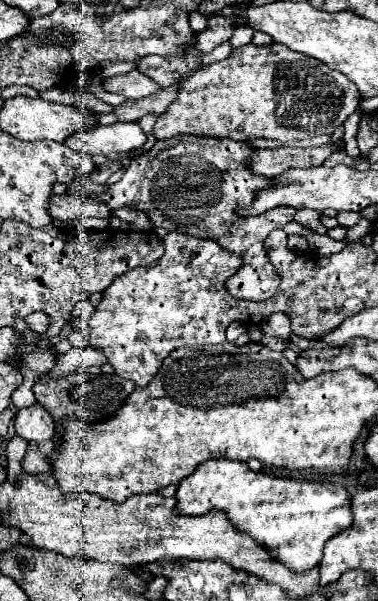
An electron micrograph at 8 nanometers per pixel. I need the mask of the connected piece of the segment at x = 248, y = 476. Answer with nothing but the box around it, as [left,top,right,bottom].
[177,460,353,572]

